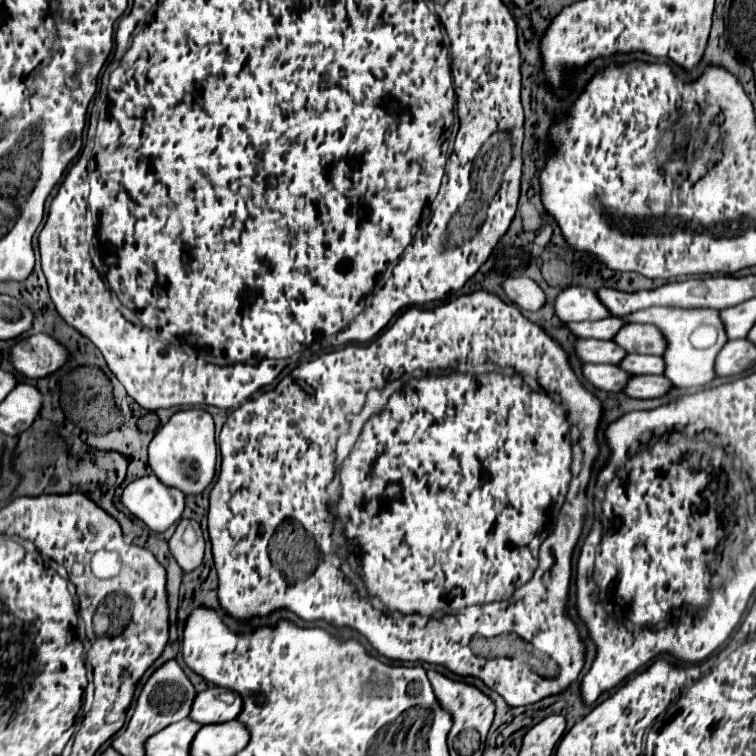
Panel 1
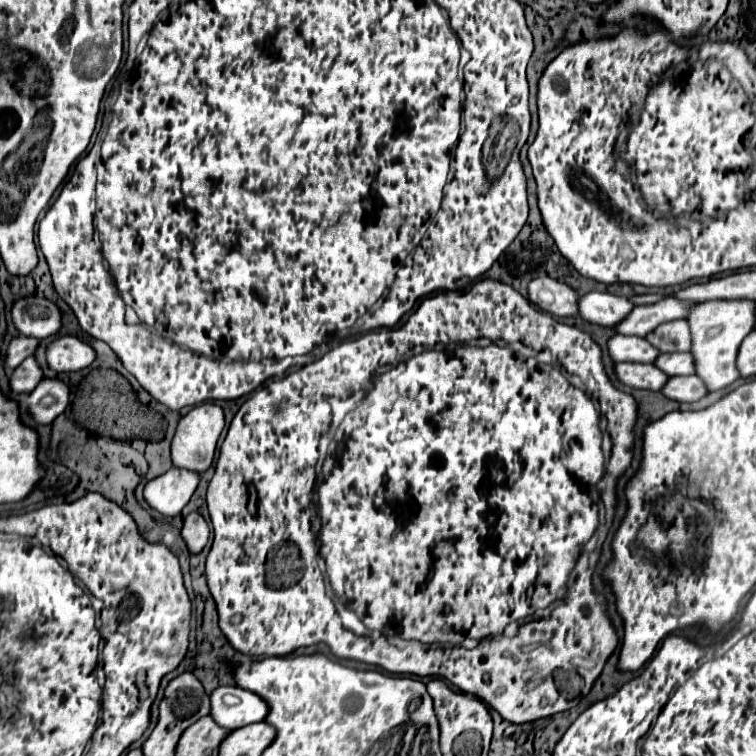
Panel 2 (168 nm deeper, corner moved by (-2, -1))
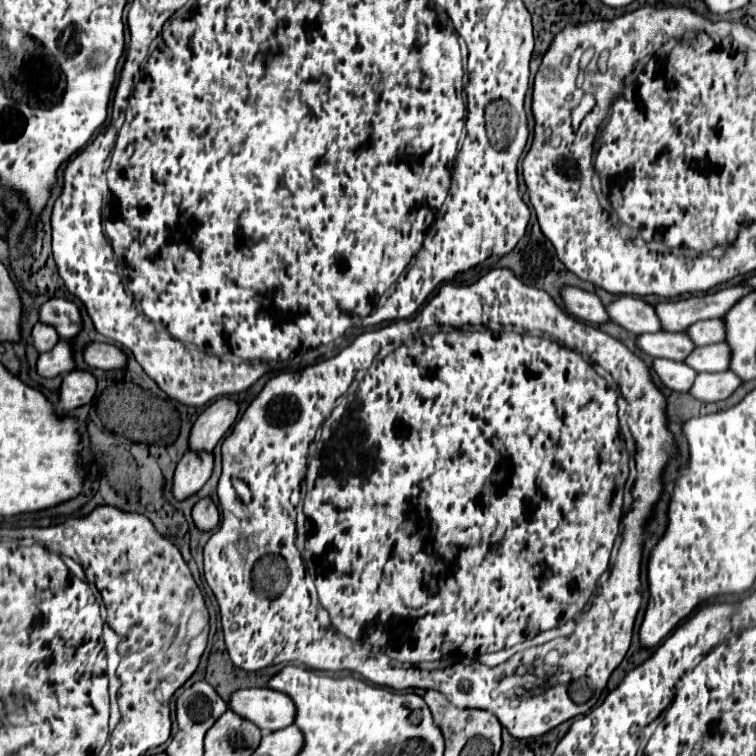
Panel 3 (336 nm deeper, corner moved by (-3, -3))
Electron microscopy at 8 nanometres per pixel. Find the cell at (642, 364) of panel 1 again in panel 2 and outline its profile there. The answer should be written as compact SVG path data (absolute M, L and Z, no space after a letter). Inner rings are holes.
M663 353L655 361L659 369L663 369L667 375L693 375L695 373L695 361L691 353Z

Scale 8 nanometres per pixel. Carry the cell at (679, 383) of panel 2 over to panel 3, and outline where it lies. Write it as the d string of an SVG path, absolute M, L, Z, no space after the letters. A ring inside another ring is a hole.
M732 371L698 373L696 383L692 383L688 393L702 403L712 403L712 401L722 401L730 397L740 383L742 381Z

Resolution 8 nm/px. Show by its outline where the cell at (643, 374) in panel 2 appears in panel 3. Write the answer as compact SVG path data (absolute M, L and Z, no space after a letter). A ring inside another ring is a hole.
M654 359L652 371L660 379L660 383L672 391L688 391L696 379L696 371L684 363L676 363L670 359Z

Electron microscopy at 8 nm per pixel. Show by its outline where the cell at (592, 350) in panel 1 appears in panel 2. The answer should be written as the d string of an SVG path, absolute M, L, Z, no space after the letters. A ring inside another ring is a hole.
M615 335L609 341L609 353L615 361L635 361L635 363L655 363L659 349L653 347L645 337L635 335Z

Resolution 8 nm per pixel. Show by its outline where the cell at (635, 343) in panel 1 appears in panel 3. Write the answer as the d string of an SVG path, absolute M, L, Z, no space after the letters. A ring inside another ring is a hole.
M722 319L698 321L686 329L686 335L690 335L690 339L692 339L692 343L696 343L696 347L720 343L720 341L724 341L724 323L722 323Z

